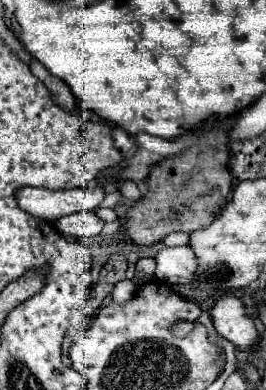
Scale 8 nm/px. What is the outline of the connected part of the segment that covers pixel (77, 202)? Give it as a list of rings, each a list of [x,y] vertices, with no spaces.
[[[100,185],[78,187],[78,189],[62,189],[52,191],[44,187],[22,187],[16,193],[16,201],[20,209],[30,213],[36,219],[54,223],[56,219],[76,213],[76,211],[92,211],[104,199],[104,191]]]

